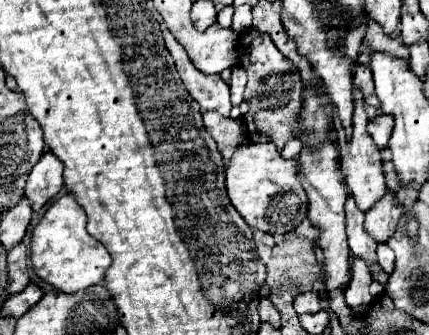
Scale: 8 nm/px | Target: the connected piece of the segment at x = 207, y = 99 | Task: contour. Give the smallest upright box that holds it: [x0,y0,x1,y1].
[162,30,232,118]

